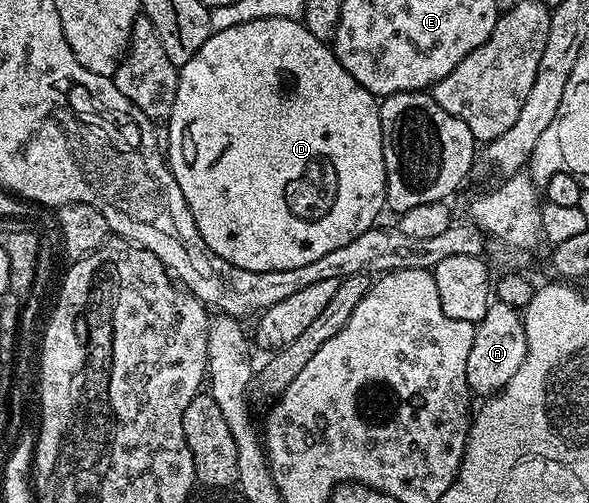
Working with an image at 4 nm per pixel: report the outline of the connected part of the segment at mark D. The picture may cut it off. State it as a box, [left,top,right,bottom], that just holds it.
[167,18,386,272]

